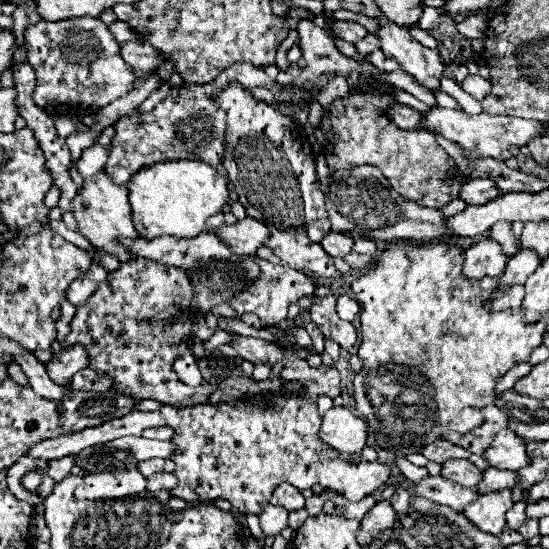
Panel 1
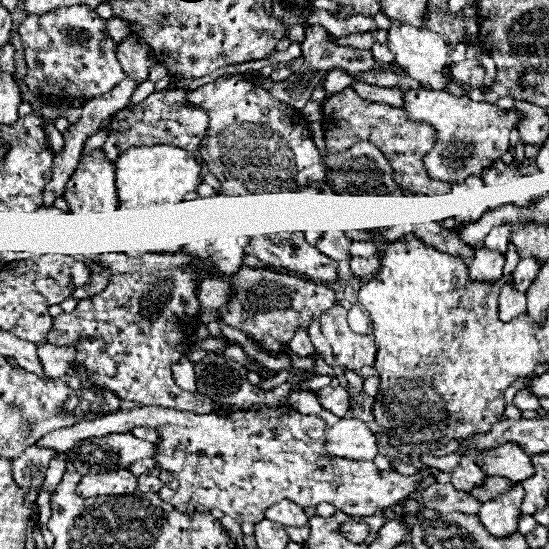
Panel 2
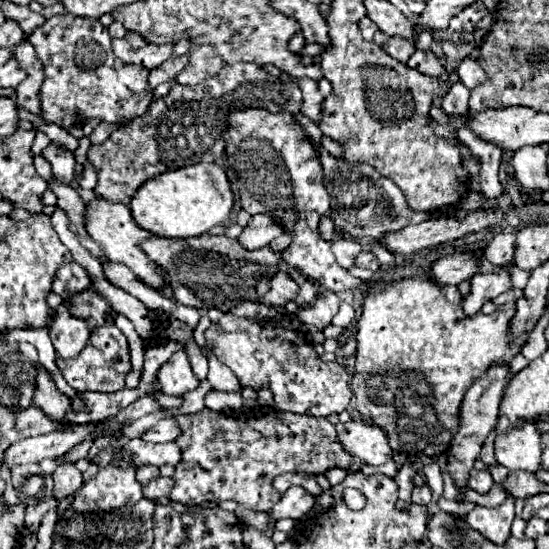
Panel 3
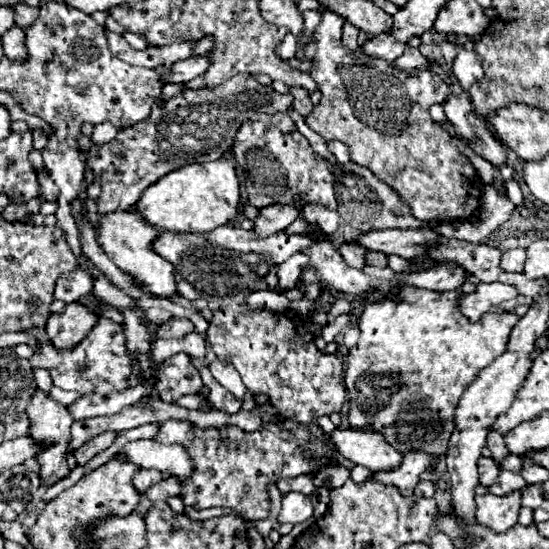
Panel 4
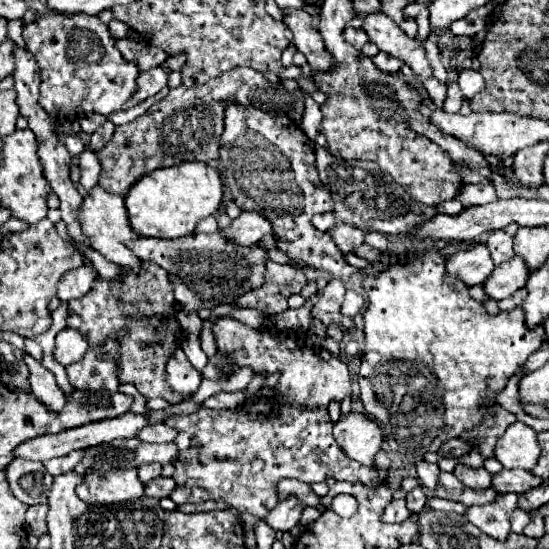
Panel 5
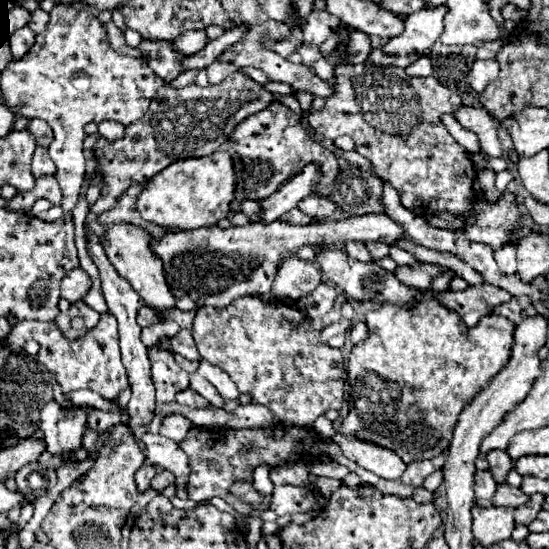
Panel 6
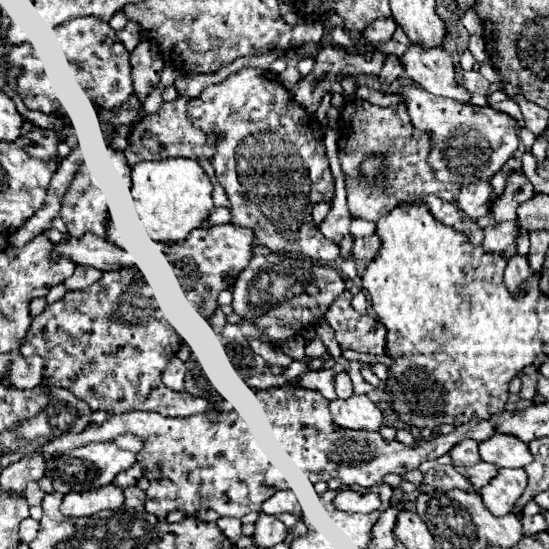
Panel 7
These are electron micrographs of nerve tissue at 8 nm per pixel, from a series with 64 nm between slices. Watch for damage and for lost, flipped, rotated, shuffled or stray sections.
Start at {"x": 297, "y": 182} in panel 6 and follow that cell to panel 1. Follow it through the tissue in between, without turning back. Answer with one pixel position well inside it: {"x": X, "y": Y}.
{"x": 244, "y": 240}

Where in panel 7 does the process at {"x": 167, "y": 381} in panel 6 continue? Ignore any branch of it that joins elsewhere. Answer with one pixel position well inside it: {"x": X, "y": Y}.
{"x": 175, "y": 372}

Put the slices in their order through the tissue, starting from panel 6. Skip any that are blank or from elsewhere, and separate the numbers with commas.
6, 4, 3, 5, 1, 2, 7

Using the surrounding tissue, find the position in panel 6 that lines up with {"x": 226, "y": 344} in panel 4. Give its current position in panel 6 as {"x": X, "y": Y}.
{"x": 212, "y": 344}

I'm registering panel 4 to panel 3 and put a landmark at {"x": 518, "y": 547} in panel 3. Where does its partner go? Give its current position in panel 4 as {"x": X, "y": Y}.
{"x": 525, "y": 531}

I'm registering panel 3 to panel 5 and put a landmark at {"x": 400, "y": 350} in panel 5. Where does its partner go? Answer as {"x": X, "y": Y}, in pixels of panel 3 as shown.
{"x": 394, "y": 354}

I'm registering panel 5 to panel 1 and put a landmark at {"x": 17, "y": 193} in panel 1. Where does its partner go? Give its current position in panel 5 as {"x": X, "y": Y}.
{"x": 18, "y": 196}

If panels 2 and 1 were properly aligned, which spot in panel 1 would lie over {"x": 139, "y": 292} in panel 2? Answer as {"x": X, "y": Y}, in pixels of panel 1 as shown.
{"x": 146, "y": 283}

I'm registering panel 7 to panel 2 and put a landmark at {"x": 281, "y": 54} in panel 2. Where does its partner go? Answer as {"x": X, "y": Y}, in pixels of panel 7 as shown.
{"x": 294, "y": 49}

